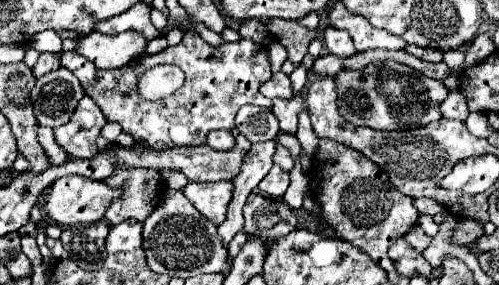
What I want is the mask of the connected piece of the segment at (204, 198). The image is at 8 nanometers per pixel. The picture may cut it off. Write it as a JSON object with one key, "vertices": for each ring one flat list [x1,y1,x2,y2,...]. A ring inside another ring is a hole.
{"vertices":[[187,183,183,193,203,215,207,215,207,219,211,219,211,223,219,225,227,215,227,205,233,197,233,183]]}

